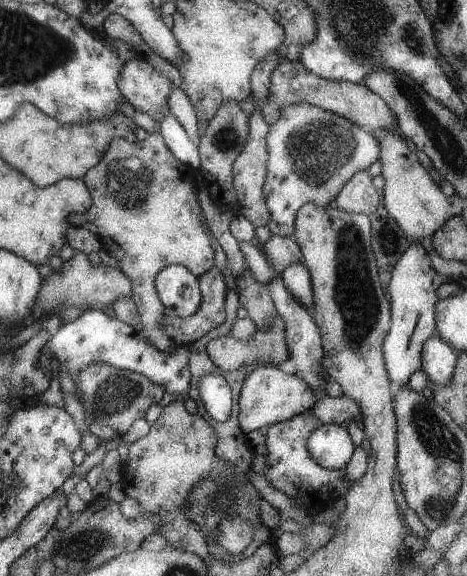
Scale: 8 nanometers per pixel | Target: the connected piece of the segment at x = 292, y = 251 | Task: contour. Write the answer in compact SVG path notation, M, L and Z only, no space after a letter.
M272 237L264 243L261 248L264 257L276 269L277 273L282 273L287 266L299 263L303 259L300 246L294 241L294 237Z

